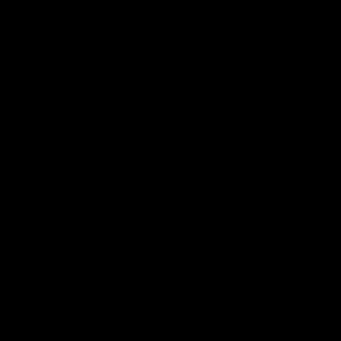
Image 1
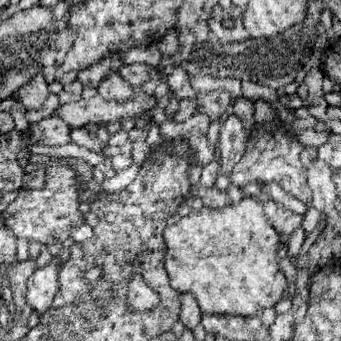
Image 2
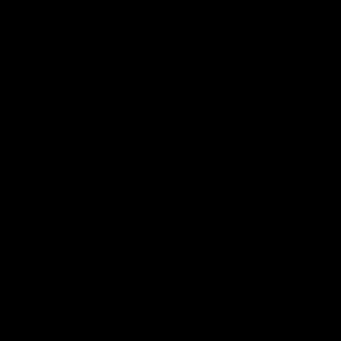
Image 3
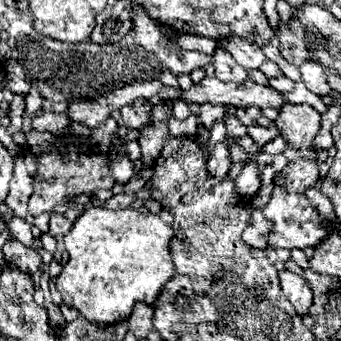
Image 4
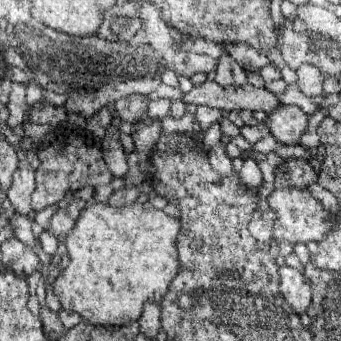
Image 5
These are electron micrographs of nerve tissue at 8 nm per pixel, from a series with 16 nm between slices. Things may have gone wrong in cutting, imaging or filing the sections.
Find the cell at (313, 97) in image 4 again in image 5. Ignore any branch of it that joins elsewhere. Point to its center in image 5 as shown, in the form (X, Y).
(293, 96)

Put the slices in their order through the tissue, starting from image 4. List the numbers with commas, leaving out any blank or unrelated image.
4, 5, 2

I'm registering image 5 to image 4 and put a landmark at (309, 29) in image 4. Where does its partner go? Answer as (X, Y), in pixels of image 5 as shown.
(314, 30)

